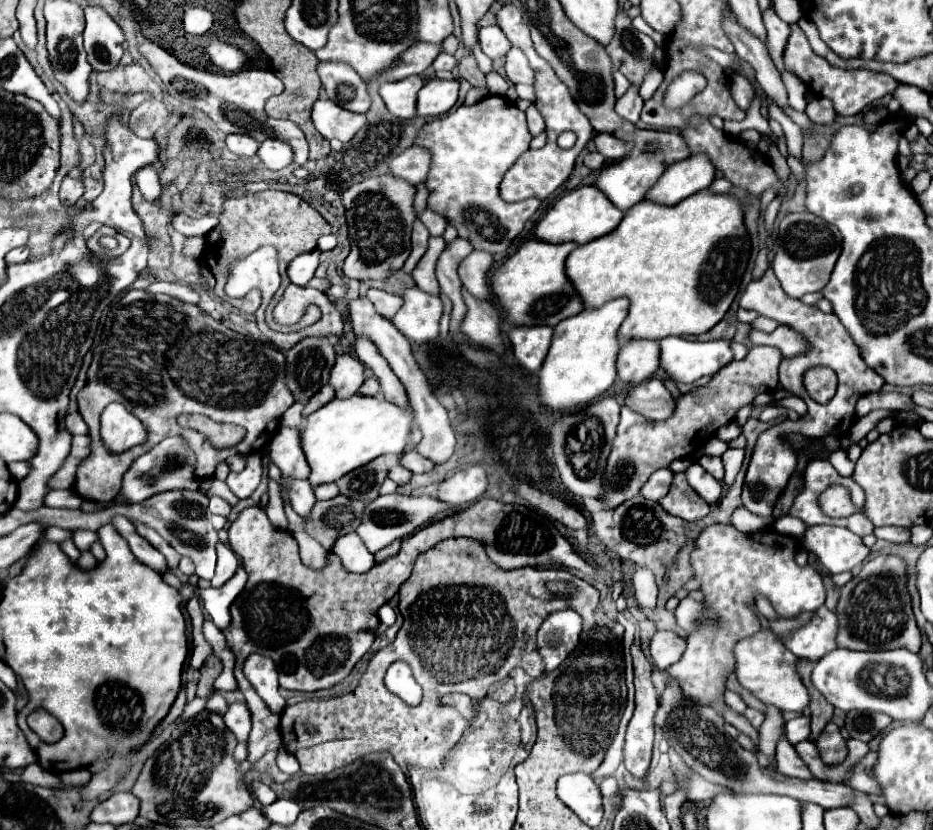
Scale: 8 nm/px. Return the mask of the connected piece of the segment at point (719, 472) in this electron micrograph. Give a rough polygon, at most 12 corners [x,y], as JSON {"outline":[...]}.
{"outline":[[704,455],[700,463],[718,481],[724,477],[720,457]]}

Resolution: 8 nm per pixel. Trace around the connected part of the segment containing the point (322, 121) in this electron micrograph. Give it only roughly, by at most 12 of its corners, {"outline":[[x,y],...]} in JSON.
{"outline":[[316,101],[312,121],[328,141],[346,143],[366,117]]}

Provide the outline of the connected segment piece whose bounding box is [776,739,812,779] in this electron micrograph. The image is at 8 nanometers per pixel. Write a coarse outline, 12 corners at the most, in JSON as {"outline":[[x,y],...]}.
{"outline":[[786,739],[778,741],[776,757],[782,775],[810,779],[808,767]]}

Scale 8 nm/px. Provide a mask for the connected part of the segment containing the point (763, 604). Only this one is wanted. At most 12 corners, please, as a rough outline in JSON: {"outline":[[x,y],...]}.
{"outline":[[756,595],[756,607],[764,617],[776,617],[770,601],[764,595]]}

